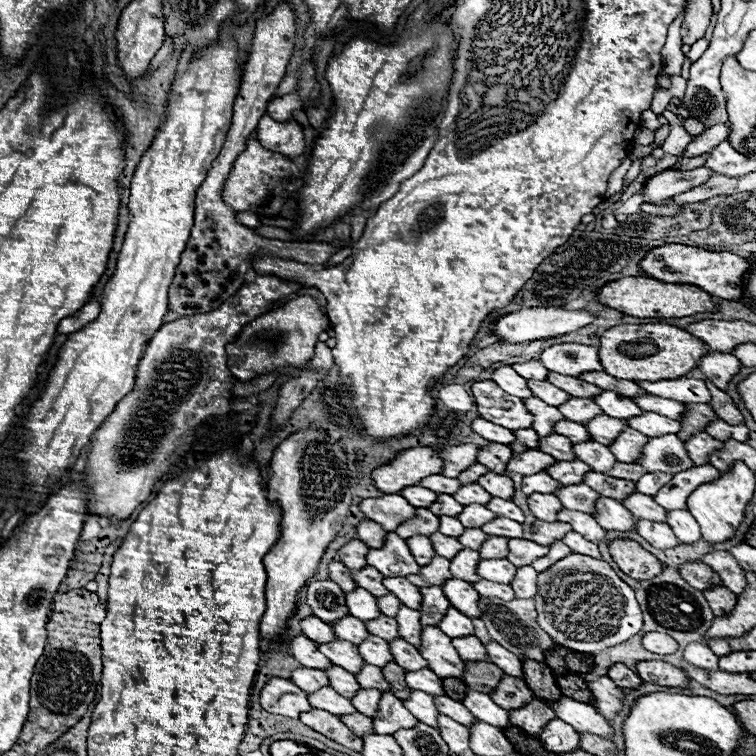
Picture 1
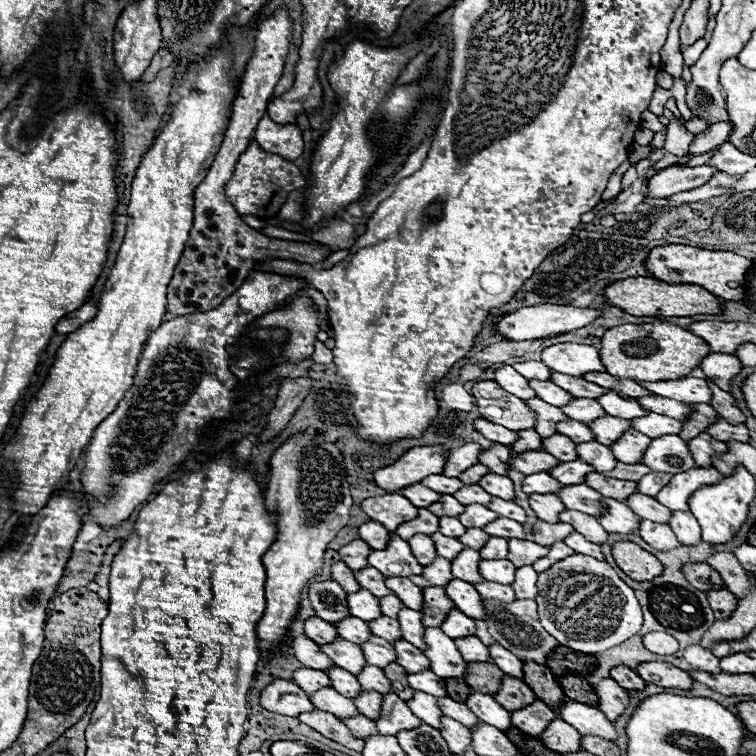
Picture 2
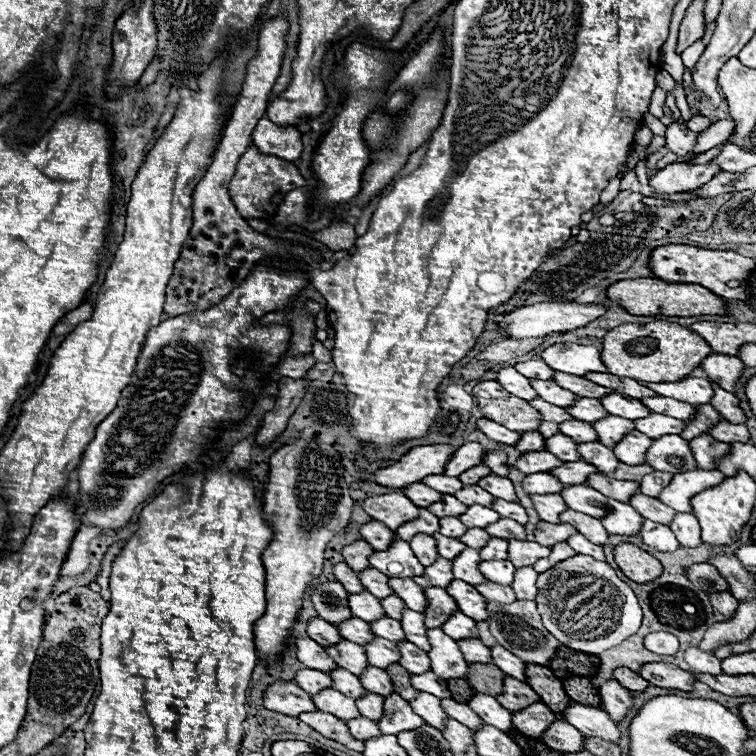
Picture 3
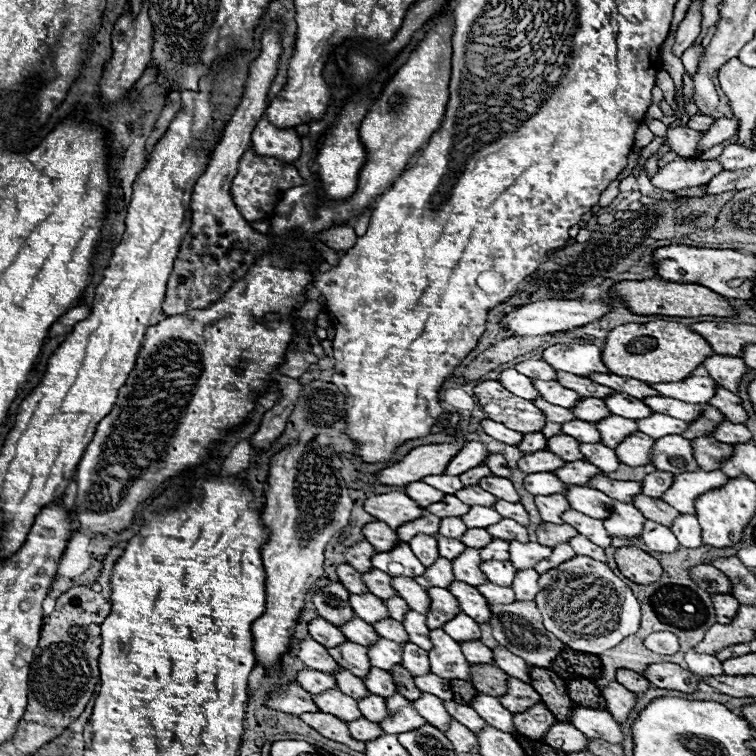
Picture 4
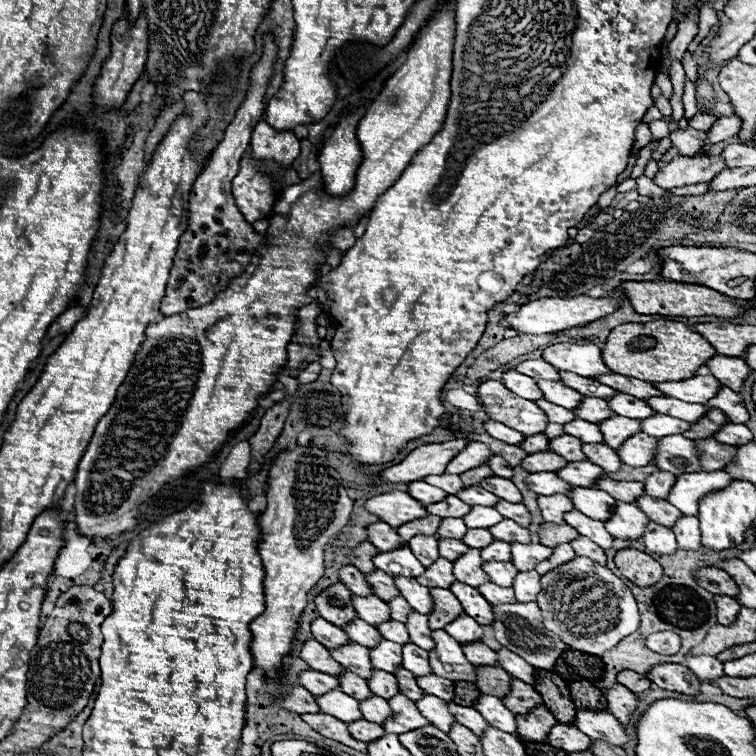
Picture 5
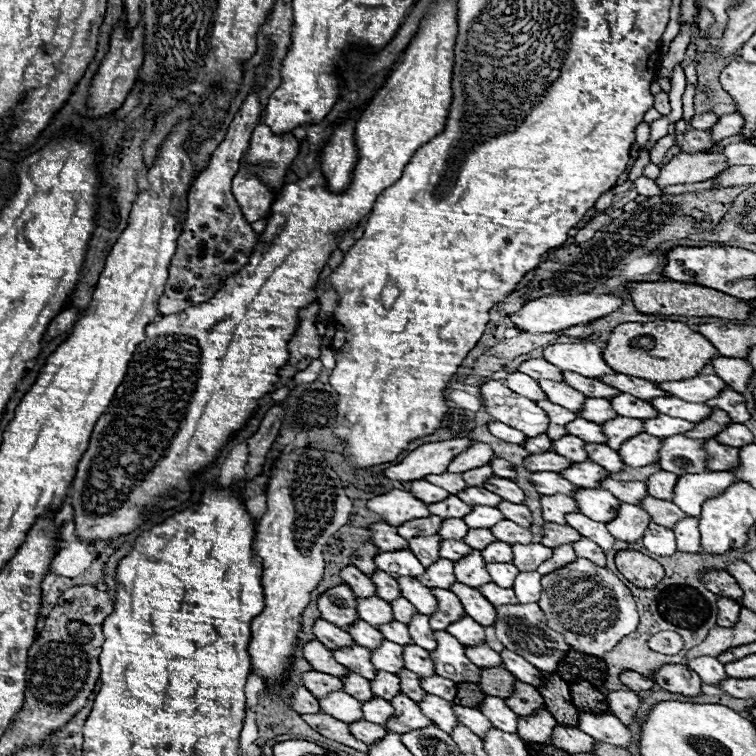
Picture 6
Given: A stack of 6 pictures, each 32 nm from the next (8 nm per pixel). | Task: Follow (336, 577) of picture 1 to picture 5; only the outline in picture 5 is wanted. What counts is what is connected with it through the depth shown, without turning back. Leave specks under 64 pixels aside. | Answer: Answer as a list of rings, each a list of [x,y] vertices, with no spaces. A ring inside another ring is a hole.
[[[350,564],[342,566],[338,574],[340,574],[340,582],[346,584],[352,594],[372,594],[372,588],[368,586],[364,574],[360,570],[356,570],[354,566],[350,566]]]

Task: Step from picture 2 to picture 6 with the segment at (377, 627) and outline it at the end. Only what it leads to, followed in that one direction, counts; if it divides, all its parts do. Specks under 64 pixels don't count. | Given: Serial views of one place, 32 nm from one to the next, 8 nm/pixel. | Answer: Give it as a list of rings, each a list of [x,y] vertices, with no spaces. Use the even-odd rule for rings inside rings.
[[[388,622],[388,624],[384,624],[384,626],[378,626],[378,630],[384,634],[384,638],[386,640],[390,640],[390,642],[396,642],[396,644],[402,644],[402,646],[406,646],[406,644],[412,644],[412,638],[410,638],[410,634],[408,634],[408,628],[406,628],[406,624],[402,624],[402,622]]]

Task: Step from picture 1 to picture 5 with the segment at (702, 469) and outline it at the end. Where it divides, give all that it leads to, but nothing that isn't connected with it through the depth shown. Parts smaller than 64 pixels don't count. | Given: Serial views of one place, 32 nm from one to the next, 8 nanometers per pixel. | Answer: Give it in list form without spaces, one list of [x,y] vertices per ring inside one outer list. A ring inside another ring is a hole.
[[[724,470],[714,472],[688,472],[676,476],[676,482],[672,490],[666,496],[666,502],[676,506],[686,516],[698,514],[698,502],[702,494],[710,494],[716,490],[722,490],[732,478]]]

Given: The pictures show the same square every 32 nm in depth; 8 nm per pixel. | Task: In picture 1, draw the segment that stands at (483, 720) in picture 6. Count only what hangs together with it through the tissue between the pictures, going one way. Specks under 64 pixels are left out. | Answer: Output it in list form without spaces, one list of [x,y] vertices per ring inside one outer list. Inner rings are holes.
[[[434,696],[434,704],[436,704],[436,708],[440,710],[440,714],[450,716],[452,720],[456,720],[456,722],[460,722],[460,724],[464,724],[464,726],[470,726],[470,724],[476,720],[476,718],[468,712],[466,706],[462,706],[460,702],[456,702],[456,700],[448,698],[448,696]]]

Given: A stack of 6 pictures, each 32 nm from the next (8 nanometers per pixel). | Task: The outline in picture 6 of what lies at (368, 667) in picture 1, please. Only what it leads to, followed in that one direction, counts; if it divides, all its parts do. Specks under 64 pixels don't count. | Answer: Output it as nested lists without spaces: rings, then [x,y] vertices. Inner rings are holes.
[[[380,672],[376,674],[376,678],[370,682],[370,688],[374,692],[374,696],[380,696],[380,698],[394,698],[396,692],[400,692],[400,680],[396,678],[396,674],[390,674],[390,672]]]

